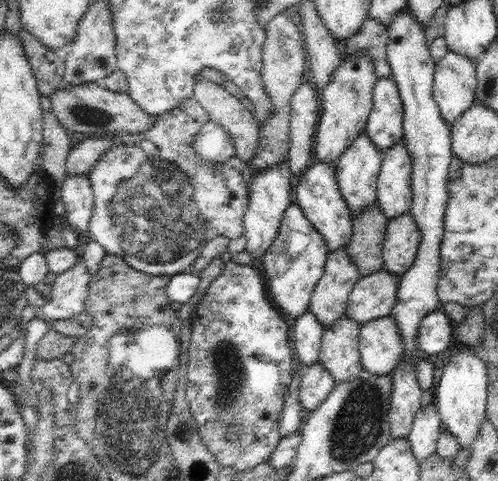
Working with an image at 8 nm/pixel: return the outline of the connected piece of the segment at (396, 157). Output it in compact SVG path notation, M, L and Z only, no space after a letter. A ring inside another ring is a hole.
M400 139L383 152L377 178L377 202L388 220L396 218L412 205L412 159L406 143Z

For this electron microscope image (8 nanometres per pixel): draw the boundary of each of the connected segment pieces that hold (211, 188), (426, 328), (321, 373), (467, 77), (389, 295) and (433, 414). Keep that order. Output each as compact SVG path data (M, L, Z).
M193 97L184 100L182 104L178 105L173 110L159 115L156 118L156 124L150 128L146 133L140 136L138 142L134 146L126 145L126 143L118 142L114 144L110 150L106 150L106 154L94 164L94 168L88 170L88 179L94 190L94 210L92 218L90 219L89 231L93 240L97 241L105 250L106 253L120 255L126 263L133 269L151 274L152 276L168 276L171 278L173 275L182 273L188 266L192 266L192 262L196 260L200 252L208 241L216 237L216 235L224 235L231 238L238 238L243 235L244 227L243 216L248 210L249 191L254 177L254 170L251 166L244 161L240 160L236 155L232 156L230 160L224 164L208 164L202 158L196 156L194 152L194 141L199 131L204 127L204 124L209 122L208 112L204 110Z
M442 308L430 311L422 318L416 342L418 348L431 355L444 352L452 342L453 324Z
M319 360L310 366L303 367L299 397L304 410L308 413L316 410L316 407L320 406L320 403L334 389L334 385L334 377Z
M448 49L439 62L435 62L433 93L444 121L451 127L460 116L476 101L477 73L476 64L470 58Z
M386 267L360 277L350 292L347 314L359 326L374 318L390 315L398 298L400 278Z
M434 399L427 406L418 409L408 440L418 462L435 453L441 427L442 421Z

